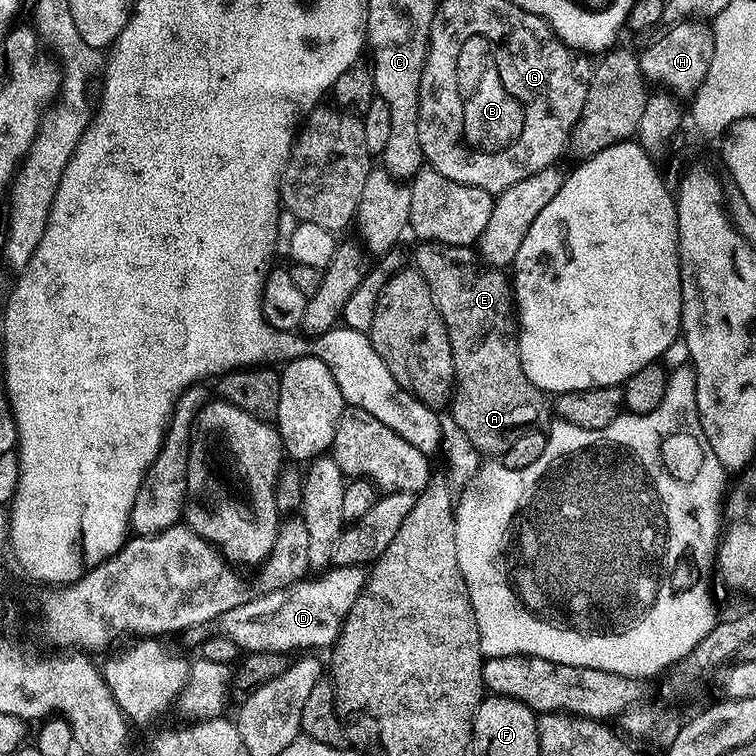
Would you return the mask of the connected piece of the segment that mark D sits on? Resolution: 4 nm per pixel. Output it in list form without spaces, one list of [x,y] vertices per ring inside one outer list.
[[[334,566],[315,578],[318,579],[306,578],[290,586],[249,597],[243,604],[234,606],[219,616],[216,621],[217,631],[231,638],[231,641],[245,653],[288,654],[296,648],[310,650],[331,647],[340,635],[345,617],[363,592],[366,574],[358,566]]]

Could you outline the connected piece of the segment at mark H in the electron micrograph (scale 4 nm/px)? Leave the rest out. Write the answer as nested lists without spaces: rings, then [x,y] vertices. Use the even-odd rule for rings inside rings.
[[[685,20],[667,30],[669,32],[662,33],[644,53],[639,53],[640,74],[649,85],[661,84],[664,87],[661,89],[677,98],[691,98],[710,70],[714,58],[714,34],[707,23],[696,20]]]

